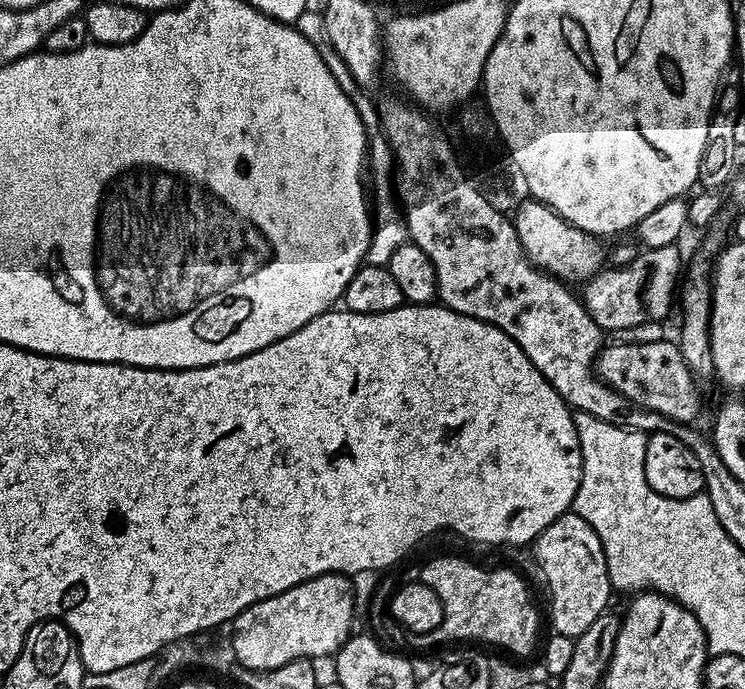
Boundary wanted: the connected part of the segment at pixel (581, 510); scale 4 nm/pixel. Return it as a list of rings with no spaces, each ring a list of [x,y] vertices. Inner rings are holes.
[[[576,412],[574,419],[580,443],[580,466],[578,469],[580,485],[576,488],[574,511],[576,515],[591,524],[593,530],[598,534],[598,538],[602,542],[602,550],[606,554],[608,581],[612,583],[613,589],[617,593],[628,592],[627,594],[658,592],[661,596],[668,596],[677,604],[683,604],[684,607],[690,609],[700,624],[708,624],[708,544],[720,544],[720,536],[728,536],[726,530],[722,530],[722,522],[718,522],[718,517],[714,515],[714,506],[710,506],[710,498],[703,494],[690,498],[666,498],[655,492],[646,482],[646,474],[644,473],[644,451],[648,445],[648,436],[645,433],[637,432],[636,429],[627,426],[599,420],[591,416],[589,412]]]

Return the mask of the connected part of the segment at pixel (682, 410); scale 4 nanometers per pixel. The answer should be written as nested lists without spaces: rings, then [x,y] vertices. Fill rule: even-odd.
[[[652,340],[649,344],[611,344],[600,349],[594,365],[597,376],[605,384],[627,398],[629,405],[654,410],[680,424],[695,421],[700,412],[701,385],[686,366],[679,343]]]

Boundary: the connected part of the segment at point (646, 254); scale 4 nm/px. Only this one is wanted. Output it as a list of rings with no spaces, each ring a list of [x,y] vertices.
[[[676,244],[644,248],[629,264],[624,264],[621,268],[605,267],[589,278],[583,285],[582,299],[590,318],[594,318],[599,328],[608,334],[620,332],[623,328],[636,328],[651,320],[666,319],[668,311],[671,308],[673,311],[678,285],[681,283],[678,249]]]

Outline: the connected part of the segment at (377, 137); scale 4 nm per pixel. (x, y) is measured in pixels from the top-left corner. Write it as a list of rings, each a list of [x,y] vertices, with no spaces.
[[[304,11],[294,22],[294,26],[315,46],[318,54],[322,54],[322,62],[326,62],[330,74],[334,74],[334,82],[338,82],[338,86],[342,86],[342,90],[350,98],[354,110],[358,110],[358,118],[362,118],[362,126],[366,137],[366,160],[370,165],[370,188],[371,191],[372,188],[376,191],[376,200],[374,196],[372,240],[368,244],[368,249],[364,255],[364,264],[387,266],[390,262],[390,257],[394,255],[394,250],[398,250],[398,246],[409,243],[410,240],[408,224],[404,221],[404,213],[398,199],[398,185],[395,181],[396,162],[392,155],[392,144],[388,141],[388,135],[384,133],[383,124],[380,123],[380,110],[377,101],[375,99],[372,101],[364,93],[367,91],[357,84],[350,74],[350,66],[346,66],[346,62],[342,62],[338,50],[334,50],[334,46],[330,46],[330,34],[326,34],[326,22],[324,21],[323,11],[312,11]]]

